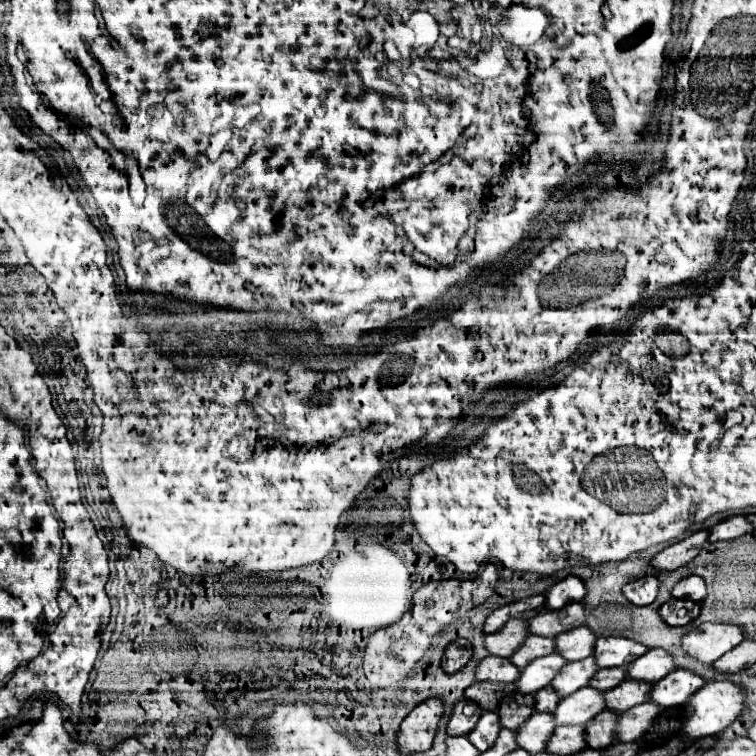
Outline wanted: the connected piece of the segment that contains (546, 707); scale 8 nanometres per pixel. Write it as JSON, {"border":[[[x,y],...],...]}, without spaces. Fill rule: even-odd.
{"border":[[[545,687],[535,695],[535,707],[537,707],[537,711],[543,711],[543,713],[553,713],[553,709],[557,709],[559,701],[561,699],[557,697],[557,691],[551,687]]]}

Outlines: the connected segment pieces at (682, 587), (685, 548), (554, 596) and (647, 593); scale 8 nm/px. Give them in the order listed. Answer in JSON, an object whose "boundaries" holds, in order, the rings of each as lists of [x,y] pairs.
{"boundaries":[[[[693,575],[693,577],[681,579],[681,581],[673,587],[671,595],[677,597],[677,599],[687,597],[687,599],[691,599],[691,601],[703,601],[703,599],[707,597],[707,587],[705,587],[705,581],[703,581],[701,577]]],[[[705,529],[697,531],[691,537],[663,549],[661,553],[657,553],[651,559],[651,565],[659,571],[675,571],[681,565],[687,565],[691,559],[697,557],[697,553],[703,551],[703,547],[707,543],[707,537],[709,537],[709,531],[705,531]]],[[[569,575],[545,591],[545,605],[547,609],[561,609],[571,601],[583,601],[585,593],[585,583],[579,577]]],[[[655,575],[641,577],[637,581],[631,581],[629,585],[623,587],[623,595],[633,603],[633,605],[649,605],[655,601],[659,591],[659,579]]]]}

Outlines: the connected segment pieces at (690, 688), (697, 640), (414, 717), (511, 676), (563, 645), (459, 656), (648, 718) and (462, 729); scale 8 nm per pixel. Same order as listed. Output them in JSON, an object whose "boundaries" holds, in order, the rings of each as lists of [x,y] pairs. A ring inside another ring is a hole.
{"boundaries":[[[[675,669],[653,685],[649,699],[661,707],[683,705],[693,693],[697,693],[697,689],[701,689],[701,685],[707,685],[701,675],[693,673],[691,669]]],[[[701,623],[693,627],[685,639],[683,647],[689,655],[697,657],[703,663],[713,663],[739,645],[745,639],[739,625],[729,623]]],[[[437,695],[419,703],[401,723],[399,737],[397,737],[401,751],[415,753],[415,751],[429,749],[435,739],[437,725],[439,725],[443,711],[445,711],[443,701]]],[[[485,657],[477,665],[477,679],[489,681],[489,683],[515,683],[517,677],[521,677],[521,671],[511,663],[511,659],[505,657]]],[[[577,627],[561,633],[555,639],[555,645],[557,645],[557,653],[563,655],[567,661],[581,661],[593,655],[595,641],[597,635],[589,627]]],[[[457,639],[447,645],[441,667],[445,669],[445,673],[457,673],[469,663],[469,657],[473,657],[473,649],[471,649],[469,641]]],[[[645,701],[633,709],[627,709],[619,715],[617,723],[617,739],[621,741],[637,741],[653,723],[653,719],[661,713],[663,709],[657,709],[651,701]]],[[[459,703],[455,705],[455,711],[449,719],[449,725],[447,725],[447,733],[449,735],[469,735],[471,729],[475,729],[479,717],[481,717],[483,709],[475,703],[465,703],[459,707]]]]}

